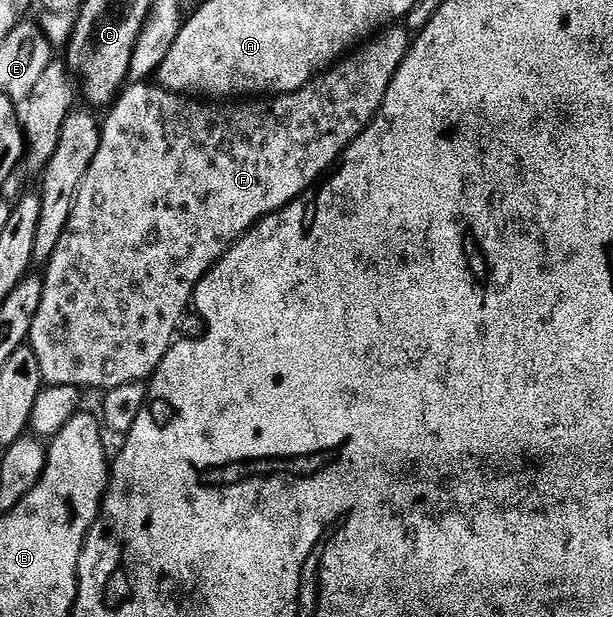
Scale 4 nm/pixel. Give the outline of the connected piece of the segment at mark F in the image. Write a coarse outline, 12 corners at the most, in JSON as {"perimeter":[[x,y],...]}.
{"perimeter":[[390,26],[307,86],[130,83],[43,272],[46,385],[148,381],[201,279],[368,130]]}

